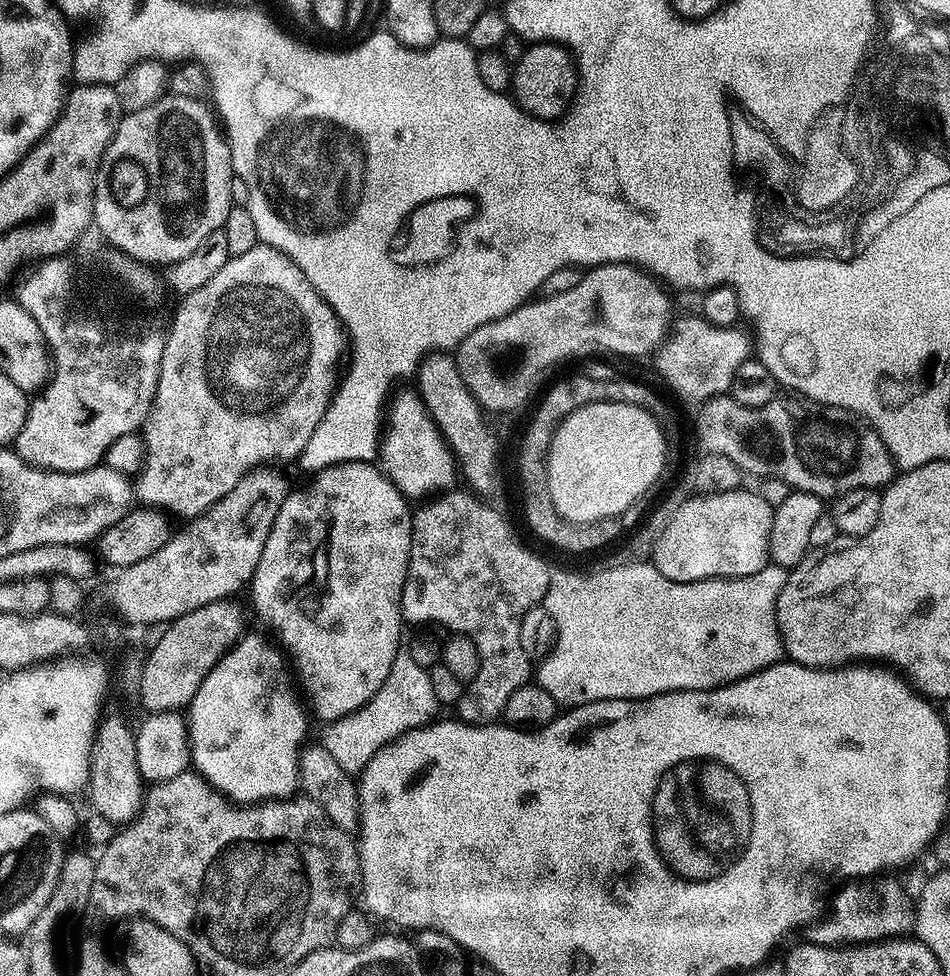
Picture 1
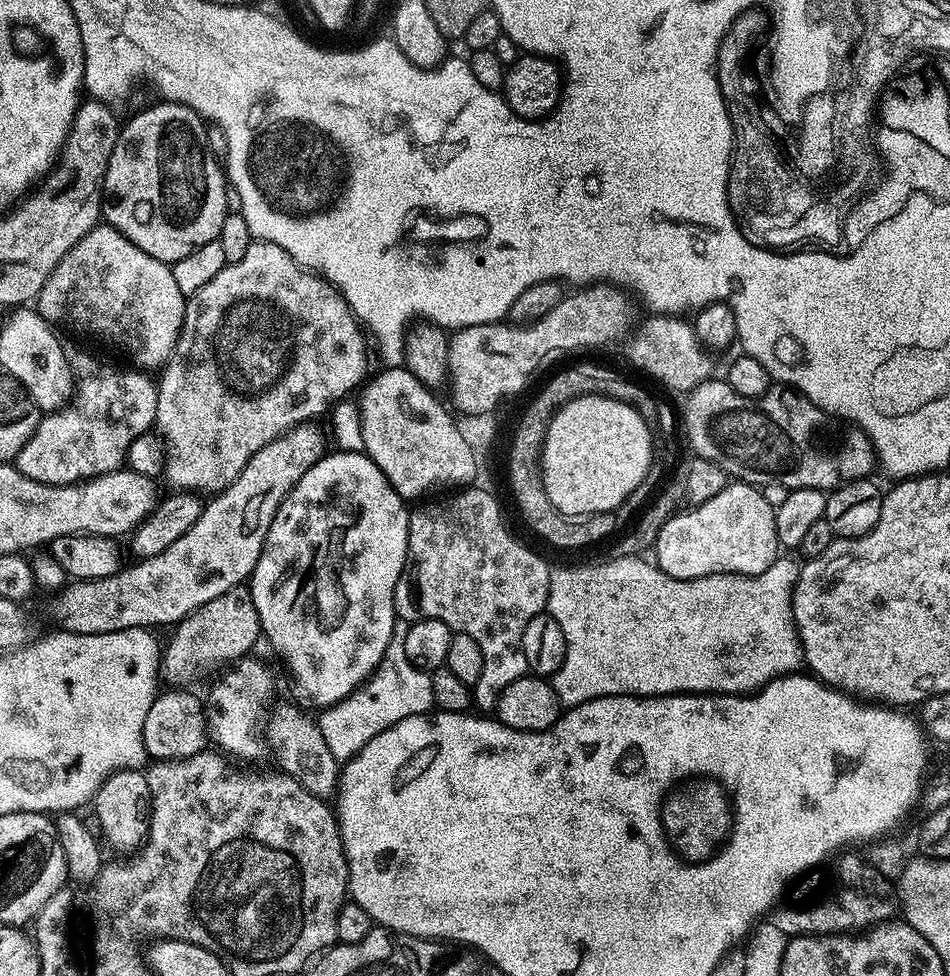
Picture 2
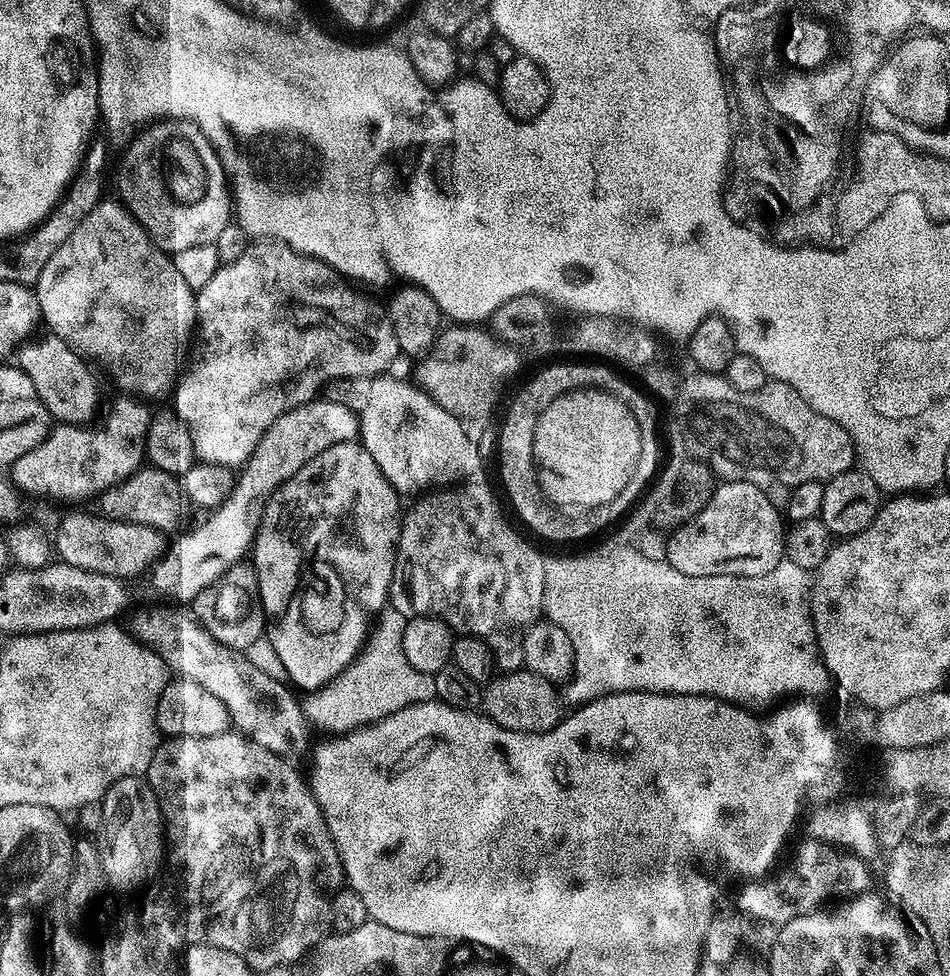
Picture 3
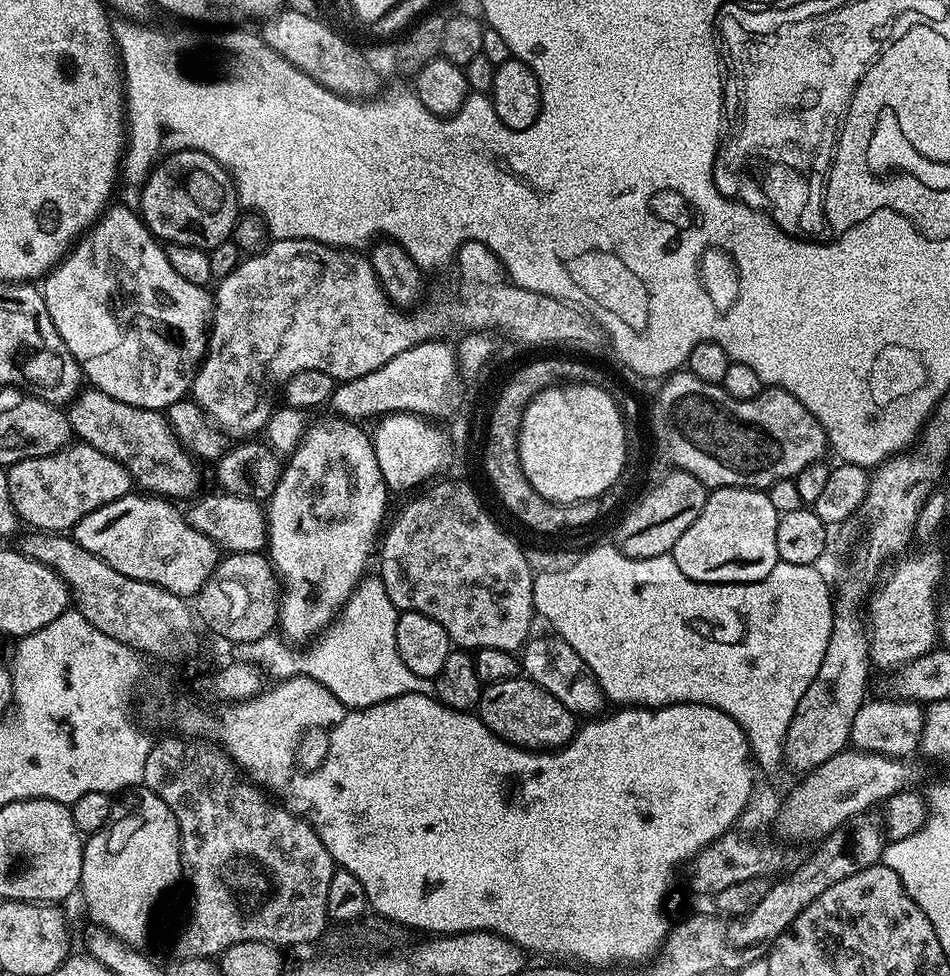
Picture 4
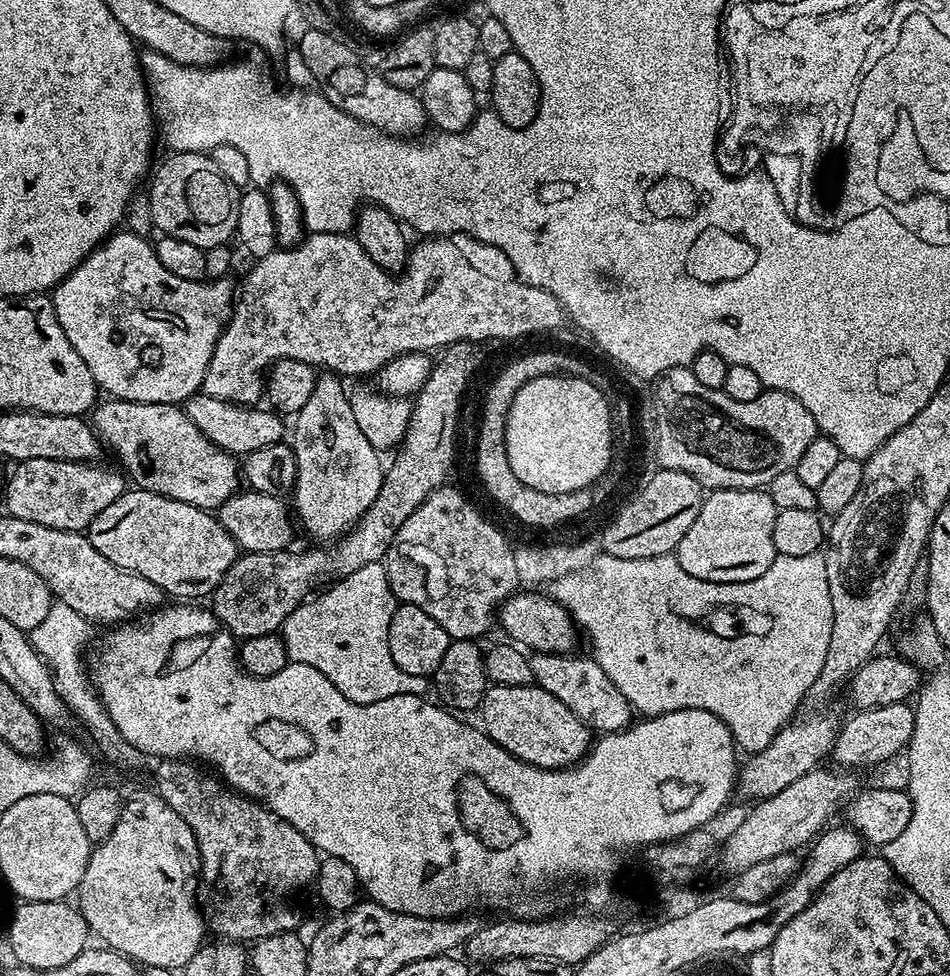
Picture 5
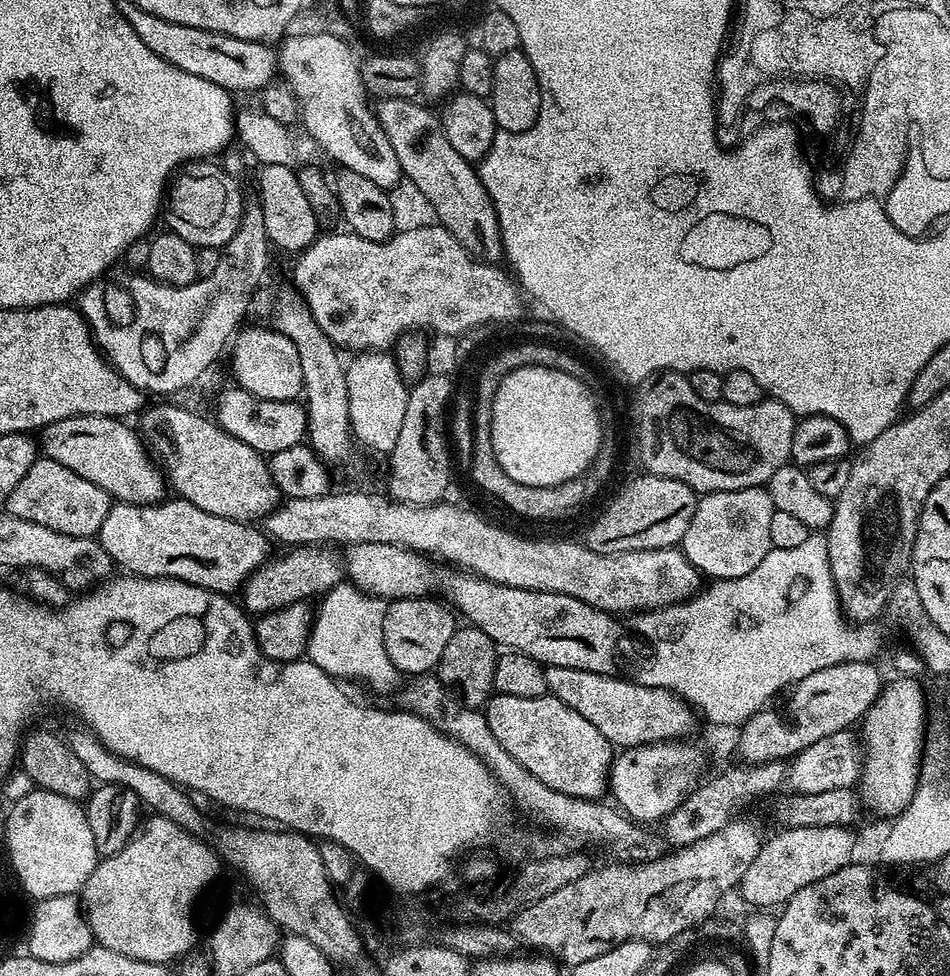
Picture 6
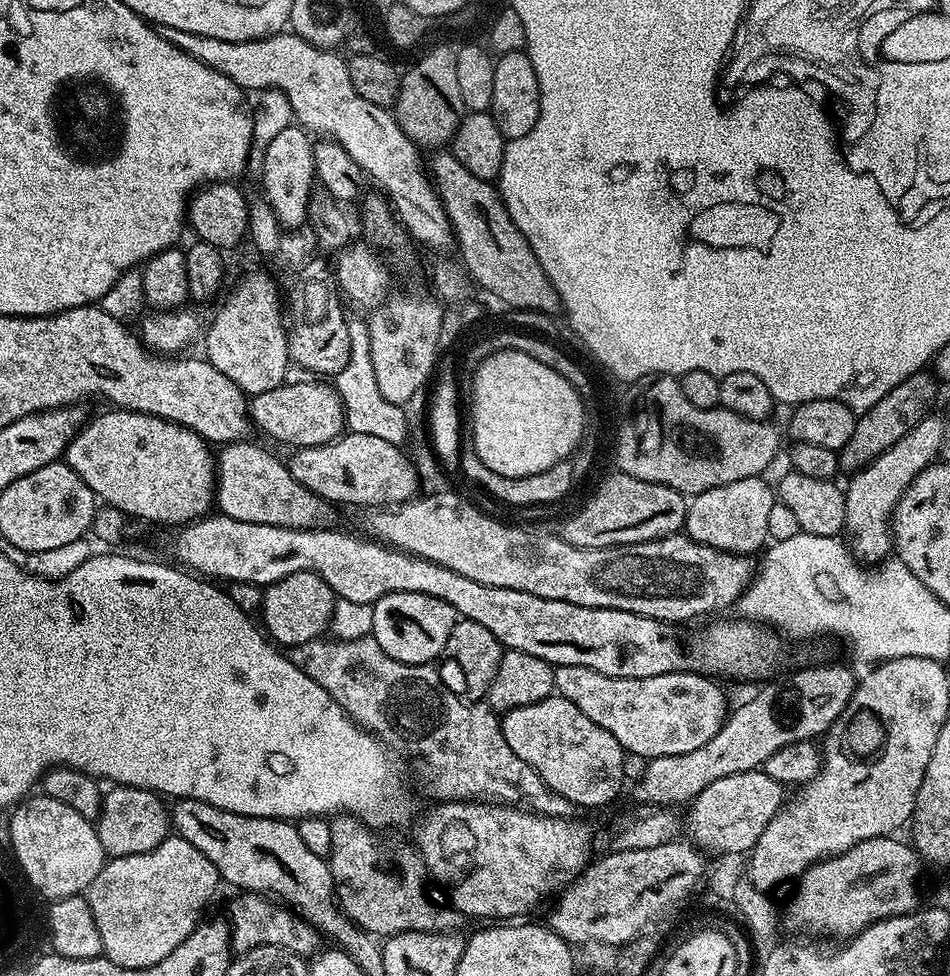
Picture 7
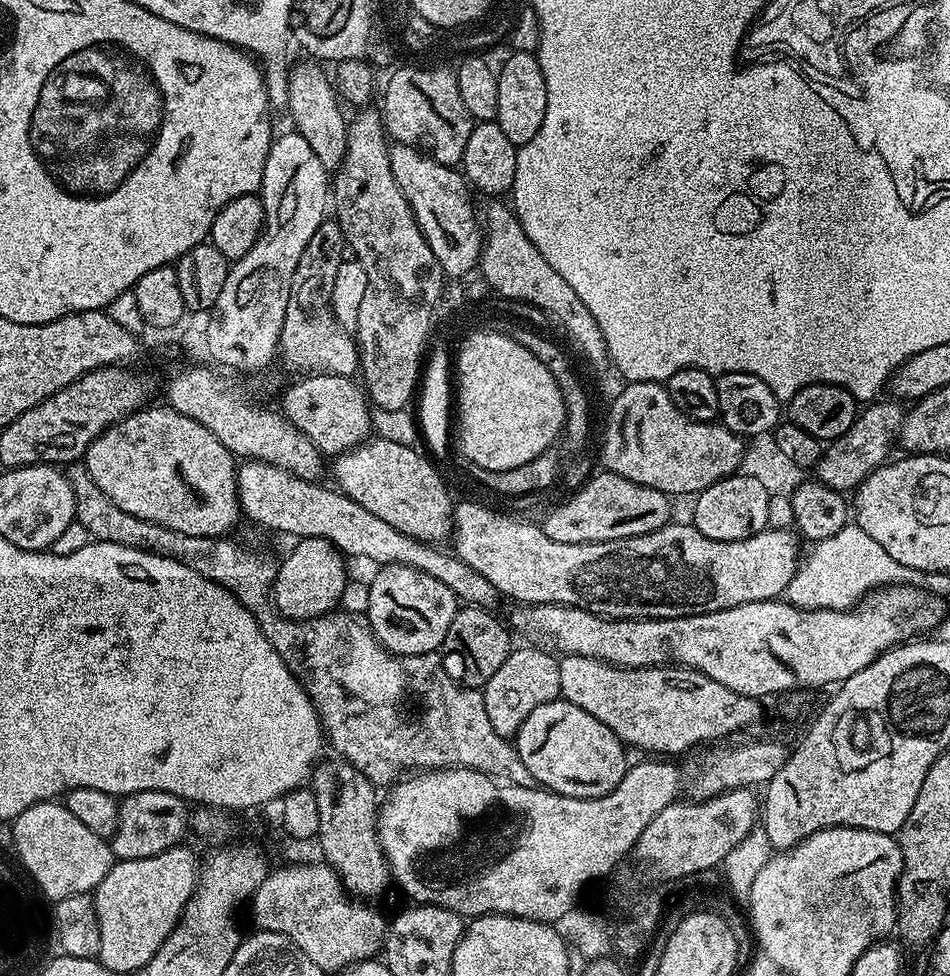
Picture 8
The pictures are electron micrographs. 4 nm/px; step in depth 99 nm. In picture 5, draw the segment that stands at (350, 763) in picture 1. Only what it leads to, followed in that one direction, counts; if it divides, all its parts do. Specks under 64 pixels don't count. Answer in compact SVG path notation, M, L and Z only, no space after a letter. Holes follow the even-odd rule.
M383 563L362 566L362 570L354 570L354 574L339 577L333 588L324 593L313 595L296 607L284 619L282 639L288 659L293 664L314 666L314 670L322 670L350 702L369 704L382 702L382 698L394 698L394 694L414 694L424 696L429 691L430 680L426 676L406 676L390 656L390 622L398 607L395 594L390 590L388 570Z

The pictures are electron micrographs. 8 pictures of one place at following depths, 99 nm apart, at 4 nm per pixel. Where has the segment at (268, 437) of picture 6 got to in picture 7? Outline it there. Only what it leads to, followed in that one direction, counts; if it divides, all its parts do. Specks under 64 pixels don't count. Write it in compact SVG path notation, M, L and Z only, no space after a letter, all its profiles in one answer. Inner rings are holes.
M315 379L300 380L297 384L285 382L274 390L251 397L250 415L255 431L277 440L280 444L289 444L289 449L309 448L330 444L345 431L343 402L335 387L328 382L315 384Z

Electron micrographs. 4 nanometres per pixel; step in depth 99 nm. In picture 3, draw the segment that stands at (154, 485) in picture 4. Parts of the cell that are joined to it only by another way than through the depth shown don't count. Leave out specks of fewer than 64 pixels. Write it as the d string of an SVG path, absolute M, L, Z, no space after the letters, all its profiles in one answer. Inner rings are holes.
M51 334L45 337L45 340L40 340L37 344L29 343L19 353L20 371L24 373L36 399L41 400L46 406L48 415L53 421L77 426L91 425L93 423L91 420L95 418L96 411L100 408L100 388L96 385L97 373L93 371L88 361L78 356L73 348L66 346L62 338Z

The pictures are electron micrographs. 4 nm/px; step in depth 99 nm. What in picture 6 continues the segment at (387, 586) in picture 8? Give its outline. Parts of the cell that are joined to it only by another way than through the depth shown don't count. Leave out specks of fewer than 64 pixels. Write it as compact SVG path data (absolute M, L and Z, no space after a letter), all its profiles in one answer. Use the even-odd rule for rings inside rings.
M436 598L391 601L382 618L382 634L390 662L394 662L401 674L412 678L431 673L442 658L442 650L446 650L446 642L450 642L457 630L455 619L457 617Z

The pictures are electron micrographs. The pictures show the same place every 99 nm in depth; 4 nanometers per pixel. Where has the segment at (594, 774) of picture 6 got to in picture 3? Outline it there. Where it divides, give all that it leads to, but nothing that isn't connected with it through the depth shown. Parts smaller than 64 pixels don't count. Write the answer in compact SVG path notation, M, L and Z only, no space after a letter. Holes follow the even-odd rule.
M527 670L497 675L482 688L483 715L498 726L515 732L542 734L554 730L562 719L560 704L562 705L562 696L557 685Z

